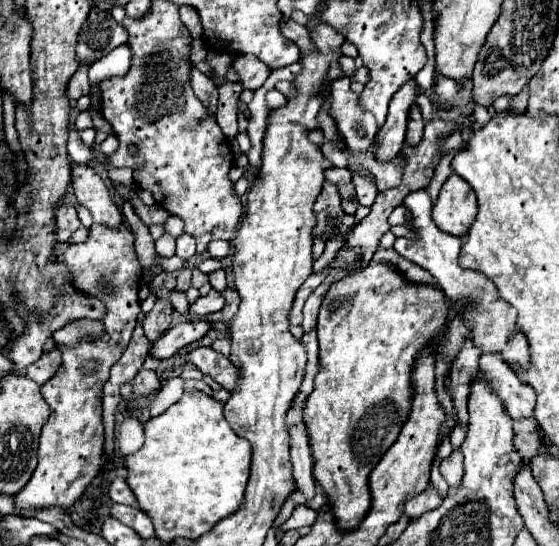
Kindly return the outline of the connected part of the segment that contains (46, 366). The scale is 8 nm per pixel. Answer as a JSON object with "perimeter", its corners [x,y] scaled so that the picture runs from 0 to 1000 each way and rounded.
{"perimeter":[[[93,641],[89,648],[75,648],[68,663],[61,663],[47,674],[47,692],[61,696],[68,707],[75,707],[104,681],[107,663],[111,663],[107,641]]]}

